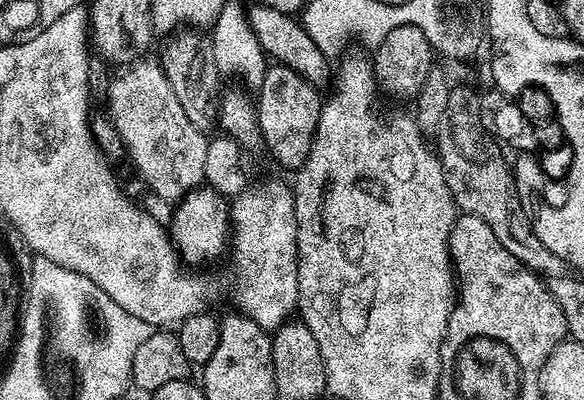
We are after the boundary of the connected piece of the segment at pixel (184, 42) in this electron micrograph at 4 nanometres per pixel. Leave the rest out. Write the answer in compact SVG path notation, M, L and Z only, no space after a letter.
M184 30L173 35L162 52L160 65L185 111L186 118L203 133L216 128L219 115L219 102L222 98L220 79L222 73L217 68L211 35L194 30Z

